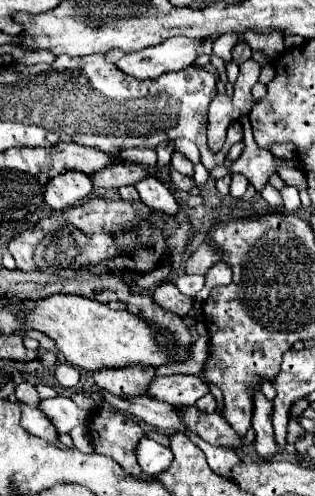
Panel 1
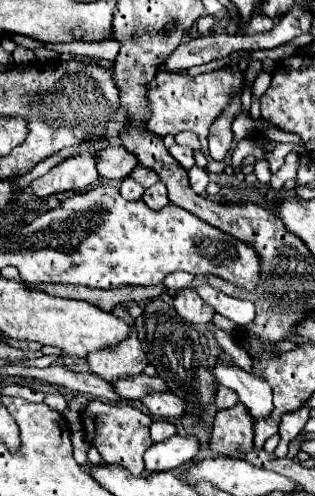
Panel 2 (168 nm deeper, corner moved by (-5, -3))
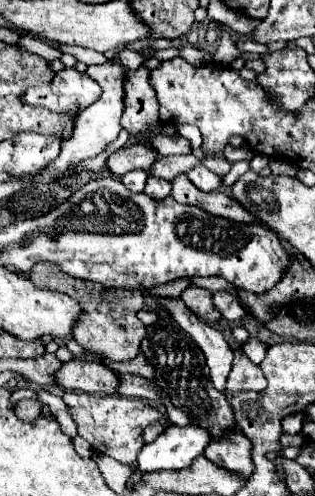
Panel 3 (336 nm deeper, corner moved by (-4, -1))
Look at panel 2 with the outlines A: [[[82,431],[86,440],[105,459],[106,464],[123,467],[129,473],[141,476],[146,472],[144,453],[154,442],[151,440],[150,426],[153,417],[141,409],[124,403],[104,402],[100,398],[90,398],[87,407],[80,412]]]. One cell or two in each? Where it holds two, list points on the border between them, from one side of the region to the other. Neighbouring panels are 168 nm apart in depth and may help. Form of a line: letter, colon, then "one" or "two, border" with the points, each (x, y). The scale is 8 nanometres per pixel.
A: one

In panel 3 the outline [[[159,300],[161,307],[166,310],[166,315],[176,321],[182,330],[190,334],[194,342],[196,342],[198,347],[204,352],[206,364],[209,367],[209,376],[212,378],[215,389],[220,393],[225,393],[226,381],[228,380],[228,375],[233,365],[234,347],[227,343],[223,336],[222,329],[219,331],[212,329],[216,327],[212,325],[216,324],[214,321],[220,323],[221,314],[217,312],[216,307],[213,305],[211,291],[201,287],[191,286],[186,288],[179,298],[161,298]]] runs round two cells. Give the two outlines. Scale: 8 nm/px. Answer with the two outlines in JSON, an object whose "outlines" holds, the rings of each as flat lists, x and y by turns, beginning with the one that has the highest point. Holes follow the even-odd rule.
{"outlines":[[[191,286,181,293,179,299,202,322,216,324,214,321,217,321,217,323,220,323,221,314,217,312,216,307,213,305,211,291]],[[161,298,159,300,161,307,166,310,166,315,176,321,182,330,190,334,192,339,194,339,194,342,196,342,198,347,204,352,204,356,206,356,206,364,209,367,209,376,212,378,212,383,215,385,215,389,220,393,225,393,226,381,228,380,228,375,230,374,233,365,234,347,227,343,223,336,222,329,216,331,216,329,212,329,216,326,207,324,207,322,202,322,199,317,193,315,193,313,182,304,179,298]]]}

